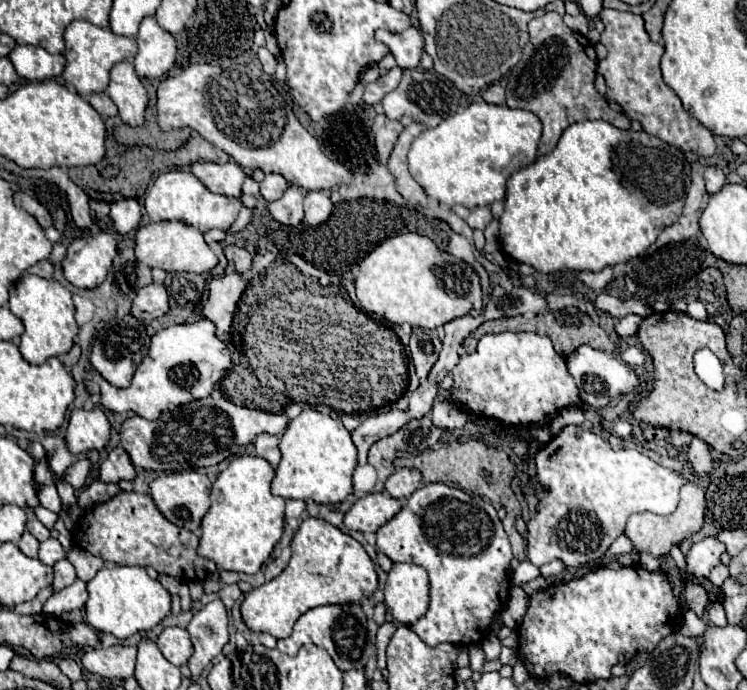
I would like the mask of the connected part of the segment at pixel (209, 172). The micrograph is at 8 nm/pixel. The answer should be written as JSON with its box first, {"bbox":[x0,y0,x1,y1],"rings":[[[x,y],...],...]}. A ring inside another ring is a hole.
{"bbox":[192,161,246,197],"rings":[[[228,161],[226,165],[218,163],[192,163],[192,173],[212,191],[226,197],[240,197],[242,183],[246,179],[244,169],[236,161]]]}

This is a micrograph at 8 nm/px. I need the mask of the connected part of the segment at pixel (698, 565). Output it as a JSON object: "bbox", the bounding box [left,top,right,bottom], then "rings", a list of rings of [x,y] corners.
{"bbox":[688,537,726,579],"rings":[[[706,537],[700,543],[694,543],[688,557],[688,575],[702,579],[710,575],[710,569],[720,565],[720,557],[726,553],[726,545],[718,537]]]}

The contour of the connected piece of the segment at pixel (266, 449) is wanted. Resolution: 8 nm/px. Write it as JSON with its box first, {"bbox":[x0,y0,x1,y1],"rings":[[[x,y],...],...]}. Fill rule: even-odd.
{"bbox":[254,433,280,469],"rings":[[[262,433],[262,435],[258,435],[256,439],[254,439],[254,449],[256,449],[256,453],[258,453],[258,457],[264,457],[274,469],[278,467],[278,463],[280,463],[280,449],[278,449],[278,437],[274,437],[274,435],[266,435],[266,433]]]}

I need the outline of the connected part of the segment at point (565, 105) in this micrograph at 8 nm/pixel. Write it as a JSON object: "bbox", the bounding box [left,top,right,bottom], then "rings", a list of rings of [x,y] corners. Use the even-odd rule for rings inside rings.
{"bbox":[506,13,630,153],"rings":[[[544,13],[534,17],[528,25],[530,41],[522,51],[518,65],[510,71],[506,79],[506,105],[528,109],[536,113],[544,125],[538,153],[550,153],[564,129],[578,121],[604,119],[622,131],[630,131],[630,119],[624,113],[612,111],[602,95],[594,87],[596,73],[596,51],[594,45],[580,33],[568,29],[558,13]]]}

